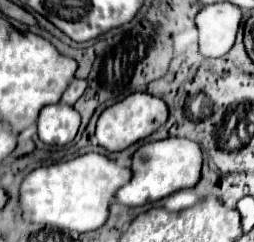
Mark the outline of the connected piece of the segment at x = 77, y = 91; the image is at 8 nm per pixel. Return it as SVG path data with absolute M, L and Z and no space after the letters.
M74 78L74 80L70 82L70 86L66 88L66 92L64 92L64 96L62 96L62 102L66 102L66 104L74 106L74 104L76 104L76 100L84 94L86 86L88 86L88 82L86 82L86 80L78 80L78 78Z

